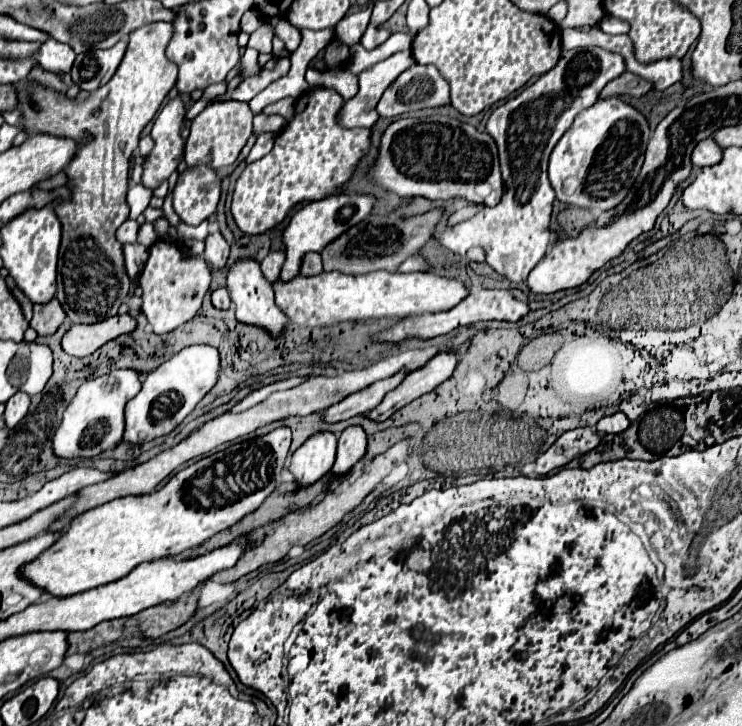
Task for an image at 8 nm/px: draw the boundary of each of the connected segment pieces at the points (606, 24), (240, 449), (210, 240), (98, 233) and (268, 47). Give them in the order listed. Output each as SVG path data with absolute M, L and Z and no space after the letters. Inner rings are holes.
M606 14L606 16L600 20L598 28L600 28L602 32L606 32L606 34L628 34L630 24L624 22L624 20L620 20L620 18L614 18L614 16L608 16L608 14Z
M282 426L262 438L232 444L226 450L220 450L212 456L206 456L182 468L154 494L126 496L126 498L112 500L104 506L98 506L94 510L88 510L70 522L70 526L60 534L54 546L44 550L42 556L22 566L20 574L22 578L26 578L26 582L36 584L40 590L48 592L50 596L64 598L64 596L80 594L90 588L98 588L114 580L120 580L142 562L178 556L184 550L200 546L204 540L230 528L232 524L236 524L246 514L254 512L264 502L264 498L278 486L276 480L282 472L284 460L288 456L288 448L290 448L290 430Z
M214 232L206 238L204 258L212 266L212 270L222 270L228 262L228 254L230 254L230 244L222 238L220 232Z
M154 22L146 24L134 32L130 32L126 54L112 76L108 84L92 92L88 98L68 98L66 94L54 94L54 90L46 90L44 86L38 86L36 82L24 80L16 82L16 96L18 96L18 108L24 118L24 132L26 134L52 134L52 136L66 136L80 144L70 164L64 168L68 176L68 188L70 188L70 200L58 202L54 206L54 212L58 214L58 220L62 222L62 246L58 254L58 302L62 302L62 308L66 310L66 316L72 324L94 324L106 320L106 316L116 316L118 308L128 296L130 290L130 278L124 268L122 258L122 244L116 240L116 230L122 222L128 220L128 204L126 204L126 192L128 192L128 162L132 152L138 148L140 134L144 126L154 118L160 104L168 96L168 92L174 88L178 68L168 62L164 56L166 44L172 36L172 24L170 22ZM86 134L92 138L84 142Z
M262 24L256 32L250 34L248 46L256 48L260 54L270 54L272 52L272 36L274 36L274 32L270 30L270 26Z

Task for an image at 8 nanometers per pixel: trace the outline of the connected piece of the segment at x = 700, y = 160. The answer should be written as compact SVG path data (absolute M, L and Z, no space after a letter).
M706 138L706 140L698 142L698 146L692 152L692 164L694 164L694 168L714 166L720 160L722 160L722 148L712 138Z

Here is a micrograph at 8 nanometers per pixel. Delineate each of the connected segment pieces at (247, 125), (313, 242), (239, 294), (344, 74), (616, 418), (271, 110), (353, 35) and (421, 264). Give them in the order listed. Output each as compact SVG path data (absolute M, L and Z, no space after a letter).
M216 102L206 106L204 112L192 120L192 128L184 152L186 166L194 168L198 164L206 164L206 166L214 166L214 170L230 166L238 158L238 154L242 152L242 148L246 146L252 134L252 118L254 114L246 102Z
M342 194L342 196L332 196L332 198L318 200L318 202L310 202L304 208L300 208L290 218L290 224L282 232L282 244L284 244L282 250L286 254L286 260L284 260L282 270L280 270L280 280L288 282L294 276L298 276L300 266L302 266L302 258L308 252L318 252L320 254L330 242L334 242L334 238L338 238L350 226L356 226L358 222L362 222L370 214L372 204L374 204L374 196Z
M240 260L240 262L236 262L228 270L228 292L230 292L232 302L236 304L236 318L238 318L238 322L248 324L248 326L258 326L258 328L266 330L272 338L278 338L278 336L284 334L288 318L276 306L274 290L266 282L266 278L262 276L258 262L254 262L254 260Z
M308 68L306 82L310 88L334 88L344 100L358 92L358 78L348 68L334 68L328 72Z
M616 412L616 414L606 416L606 418L602 418L602 420L598 422L598 432L600 432L602 436L604 436L604 434L620 434L620 432L624 432L628 426L630 426L630 422L628 422L626 414Z
M282 98L282 100L274 102L274 104L268 104L264 108L264 114L278 114L278 116L290 120L294 116L294 102L296 102L294 98Z
M366 8L366 10L360 10L360 12L354 12L354 14L348 14L344 16L334 32L336 32L336 38L348 46L354 46L356 44L356 38L362 38L364 34L364 26L368 26L370 22L370 12L372 8Z
M412 256L408 258L406 262L400 264L398 272L430 272L430 264L424 260L424 258L418 258L418 256Z

